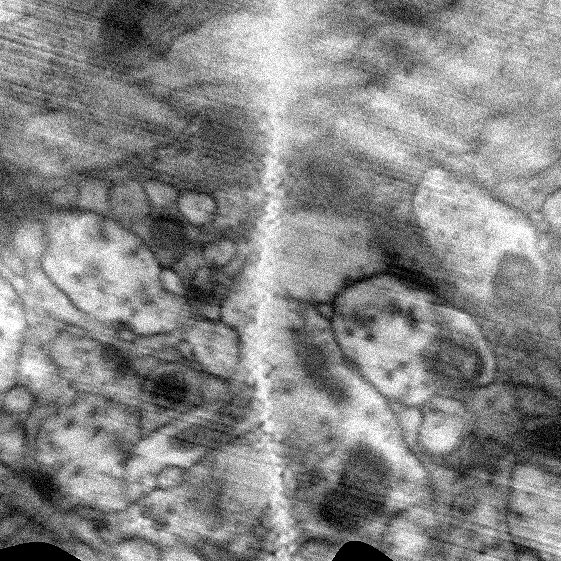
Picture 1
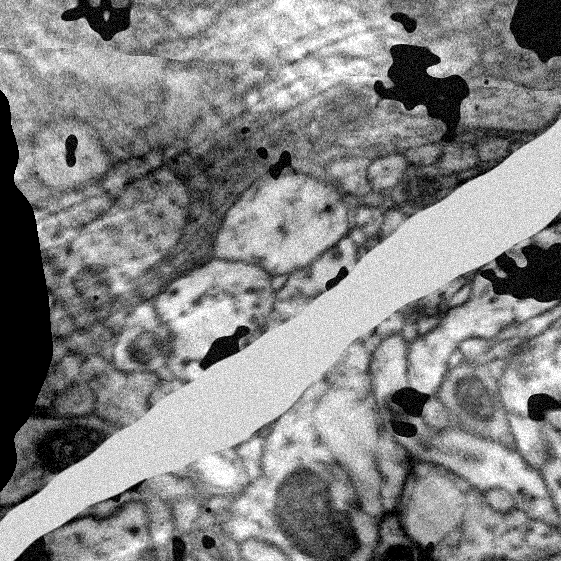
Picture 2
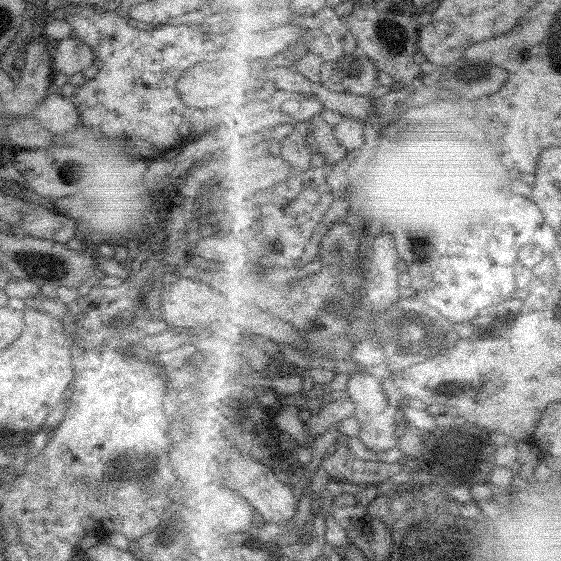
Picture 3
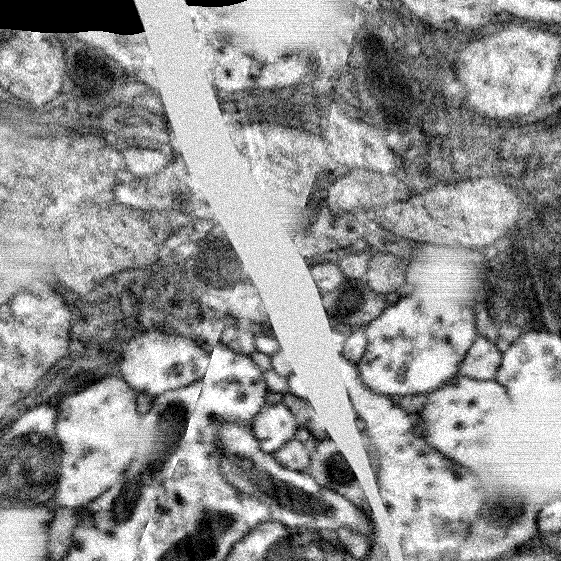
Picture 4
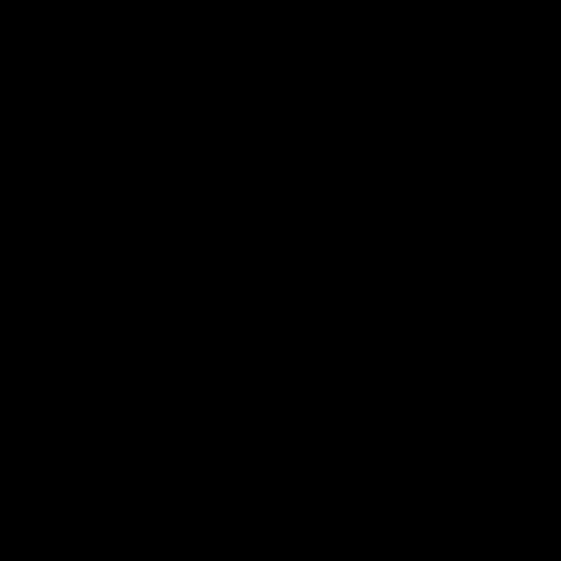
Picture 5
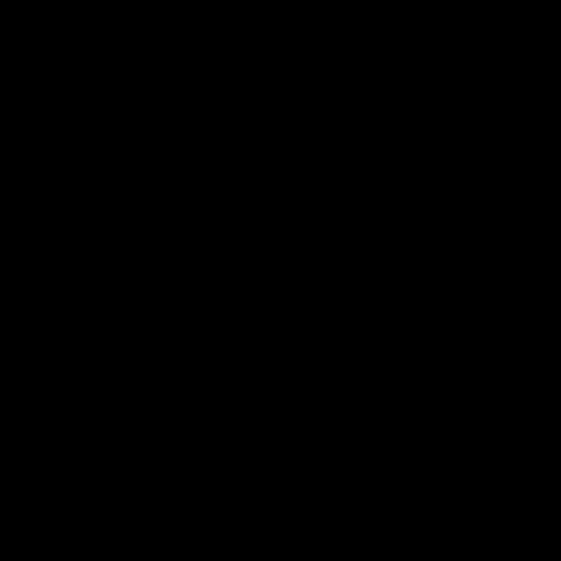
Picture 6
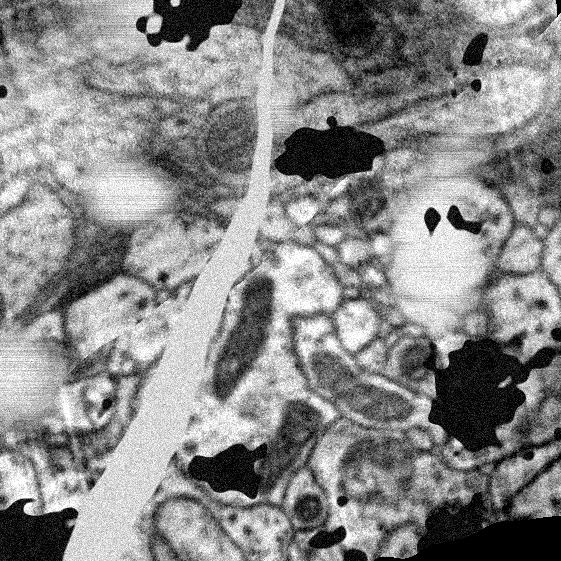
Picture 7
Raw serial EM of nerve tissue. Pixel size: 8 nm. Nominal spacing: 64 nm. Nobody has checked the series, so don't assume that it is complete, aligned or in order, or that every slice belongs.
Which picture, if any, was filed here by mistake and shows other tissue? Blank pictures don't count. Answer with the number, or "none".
3

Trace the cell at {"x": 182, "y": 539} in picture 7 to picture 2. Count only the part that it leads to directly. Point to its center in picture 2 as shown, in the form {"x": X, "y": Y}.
{"x": 262, "y": 560}

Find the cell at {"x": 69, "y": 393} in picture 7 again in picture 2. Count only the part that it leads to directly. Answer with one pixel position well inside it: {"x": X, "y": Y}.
{"x": 214, "y": 459}

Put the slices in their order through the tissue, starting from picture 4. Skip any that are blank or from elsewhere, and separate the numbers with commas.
4, 7, 1, 2

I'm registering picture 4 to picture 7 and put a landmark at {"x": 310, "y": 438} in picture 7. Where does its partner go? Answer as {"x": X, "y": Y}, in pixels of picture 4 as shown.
{"x": 225, "y": 537}

